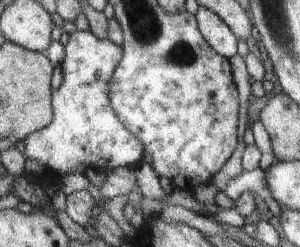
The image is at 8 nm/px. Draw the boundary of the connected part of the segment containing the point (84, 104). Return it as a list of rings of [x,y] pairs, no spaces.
[[[92,30],[76,31],[66,37],[65,45],[66,59],[62,65],[65,76],[64,84],[53,94],[53,102],[56,105],[56,122],[44,130],[31,134],[24,141],[22,148],[27,158],[47,166],[51,174],[58,177],[76,173],[74,170],[78,166],[85,166],[86,169],[94,168],[105,174],[118,167],[140,167],[147,150],[140,138],[128,130],[119,114],[114,110],[111,97],[111,82],[125,57],[124,47],[117,45],[113,40],[100,40]]]

